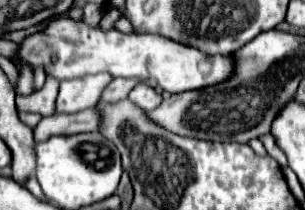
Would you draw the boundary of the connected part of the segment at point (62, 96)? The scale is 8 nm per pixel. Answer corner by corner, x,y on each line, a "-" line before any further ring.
96,73
88,77
76,77
60,83
56,101
56,113
78,113
90,109
100,101
100,93
114,77
110,73

